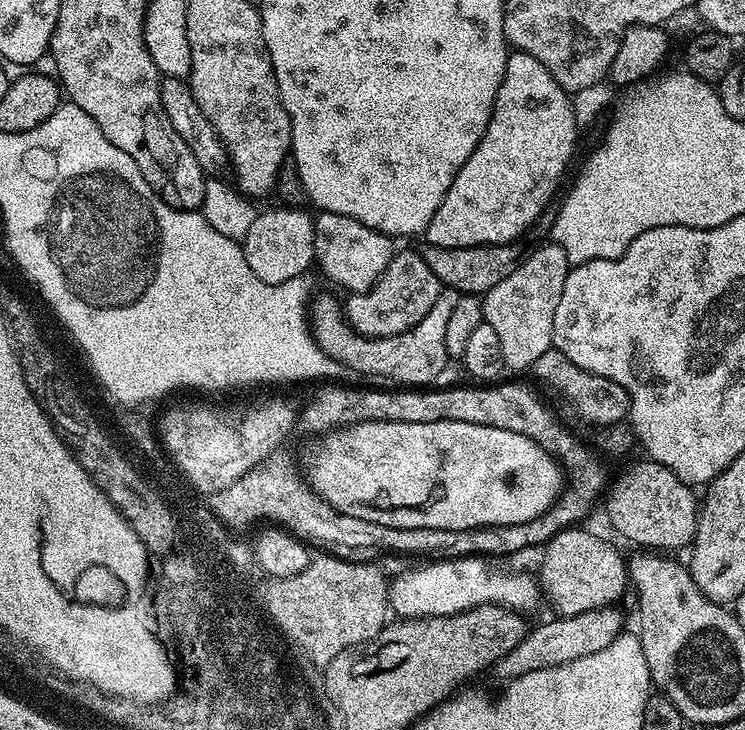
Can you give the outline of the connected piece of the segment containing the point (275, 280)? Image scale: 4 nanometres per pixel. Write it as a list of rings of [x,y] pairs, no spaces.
[[[296,206],[276,207],[280,208],[257,213],[242,241],[246,262],[254,274],[268,285],[278,285],[303,275],[315,261],[313,217],[308,216],[305,209]]]

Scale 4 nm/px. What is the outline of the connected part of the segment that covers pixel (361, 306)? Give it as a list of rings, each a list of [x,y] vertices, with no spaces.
[[[400,252],[393,255],[386,270],[374,282],[374,286],[365,292],[354,292],[343,301],[344,315],[349,324],[361,336],[397,336],[422,322],[430,314],[430,306],[438,302],[442,285],[434,270],[426,266],[423,255],[417,252]]]

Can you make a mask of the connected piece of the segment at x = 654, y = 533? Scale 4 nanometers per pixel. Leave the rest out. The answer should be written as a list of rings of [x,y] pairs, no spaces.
[[[641,458],[633,468],[611,481],[602,507],[608,511],[612,528],[624,540],[640,550],[663,550],[672,554],[675,548],[687,549],[696,537],[698,496],[657,460]]]

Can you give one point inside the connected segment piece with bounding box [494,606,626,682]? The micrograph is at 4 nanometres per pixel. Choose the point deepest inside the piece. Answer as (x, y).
(557, 642)

